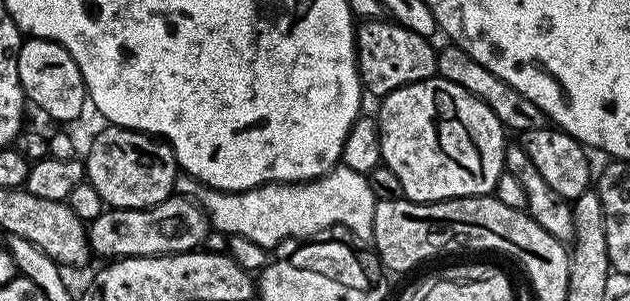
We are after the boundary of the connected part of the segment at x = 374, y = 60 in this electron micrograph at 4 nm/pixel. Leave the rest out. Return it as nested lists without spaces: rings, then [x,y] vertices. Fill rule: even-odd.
[[[365,19],[356,26],[357,69],[361,72],[361,83],[366,94],[374,93],[377,99],[383,98],[391,91],[416,81],[434,76],[437,71],[437,49],[428,37],[419,35],[407,27],[398,25],[392,19]]]

